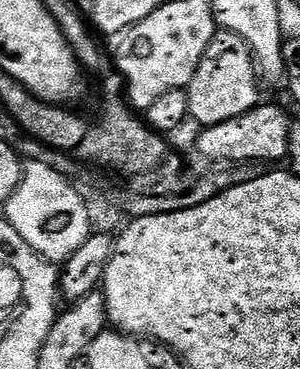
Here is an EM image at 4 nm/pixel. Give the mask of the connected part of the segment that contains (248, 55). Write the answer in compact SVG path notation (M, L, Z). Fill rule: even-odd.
M217 31L186 89L190 102L189 117L197 120L200 126L237 120L261 103L259 83L256 61L248 43L233 32Z

